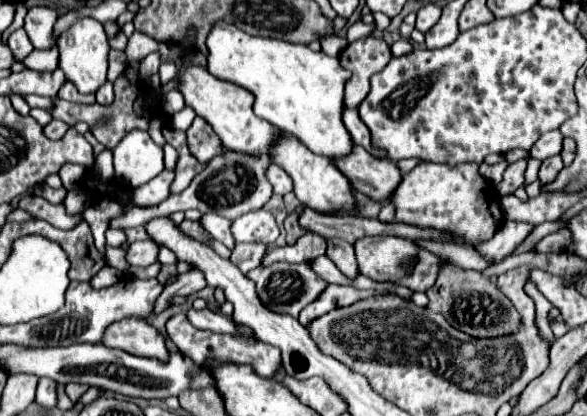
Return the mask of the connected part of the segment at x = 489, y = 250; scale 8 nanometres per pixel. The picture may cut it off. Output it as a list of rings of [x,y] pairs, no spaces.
[[[507,220],[499,228],[499,234],[495,234],[495,238],[491,238],[491,242],[487,242],[487,246],[483,246],[483,250],[477,250],[477,252],[483,258],[487,258],[489,262],[501,262],[501,260],[505,260],[517,248],[517,244],[521,244],[527,238],[527,234],[533,228],[535,226],[527,224],[527,222]]]

